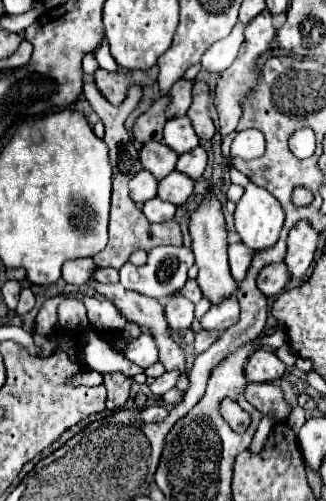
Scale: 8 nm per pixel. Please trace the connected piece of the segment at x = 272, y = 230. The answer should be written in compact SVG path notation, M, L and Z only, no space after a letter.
M230 169L230 179L232 183L240 183L244 187L244 195L242 199L236 203L236 211L234 211L234 221L236 221L236 231L242 239L242 243L246 243L250 249L260 251L260 249L268 249L278 241L282 223L284 223L284 211L282 205L276 201L274 195L270 195L266 189L254 185L252 181L248 181L242 173L238 173L236 169Z

